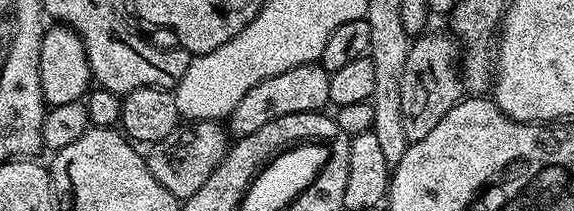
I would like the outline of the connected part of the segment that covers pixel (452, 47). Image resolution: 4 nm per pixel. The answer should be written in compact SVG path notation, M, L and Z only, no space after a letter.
M427 31L411 44L408 51L408 59L404 63L404 79L400 83L400 111L404 115L404 135L407 142L419 141L448 115L448 111L453 105L458 104L464 93L464 85L460 80L460 65L458 69L457 61L460 61L460 45L449 32L433 33Z

